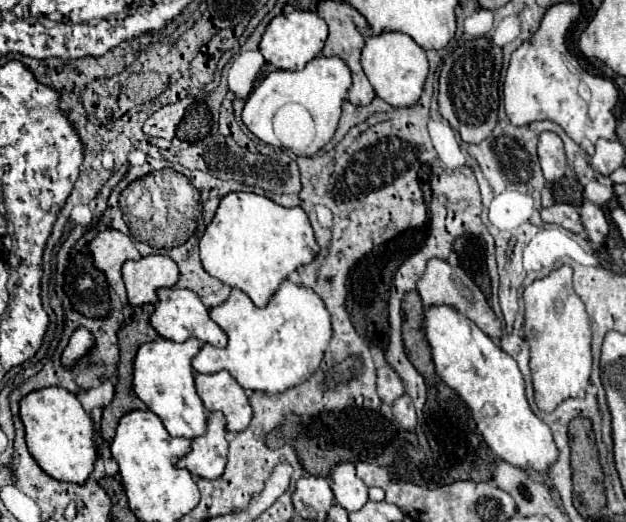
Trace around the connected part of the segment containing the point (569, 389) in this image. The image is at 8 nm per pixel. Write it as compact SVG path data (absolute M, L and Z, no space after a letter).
M561 266L547 278L525 288L525 340L531 350L531 378L535 404L543 412L553 412L567 398L585 398L591 374L591 326L583 300L571 286L571 268Z

